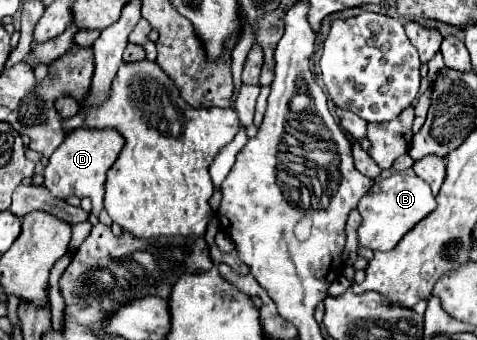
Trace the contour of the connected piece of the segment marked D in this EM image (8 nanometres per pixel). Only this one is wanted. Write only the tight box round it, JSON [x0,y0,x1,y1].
[45,128,125,216]

